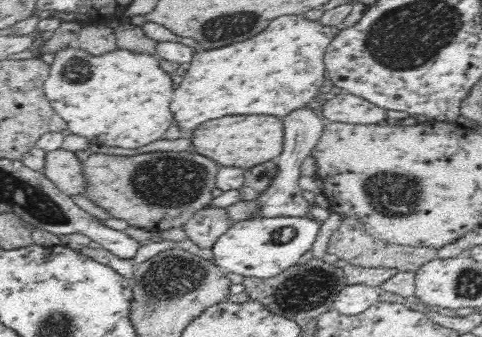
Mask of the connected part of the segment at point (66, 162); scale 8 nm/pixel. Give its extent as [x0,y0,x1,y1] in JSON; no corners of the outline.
[41,148,85,196]

